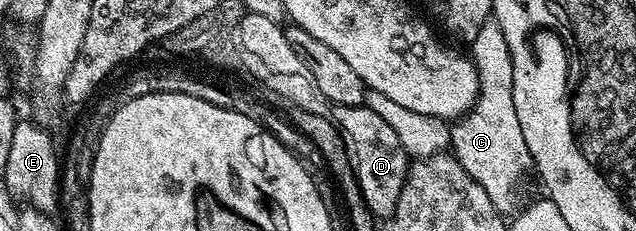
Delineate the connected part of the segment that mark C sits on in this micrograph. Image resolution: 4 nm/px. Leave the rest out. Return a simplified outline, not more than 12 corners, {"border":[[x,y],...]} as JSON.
{"border":[[493,19],[468,49],[478,97],[451,128],[460,167],[510,215],[534,163],[512,51]]}

